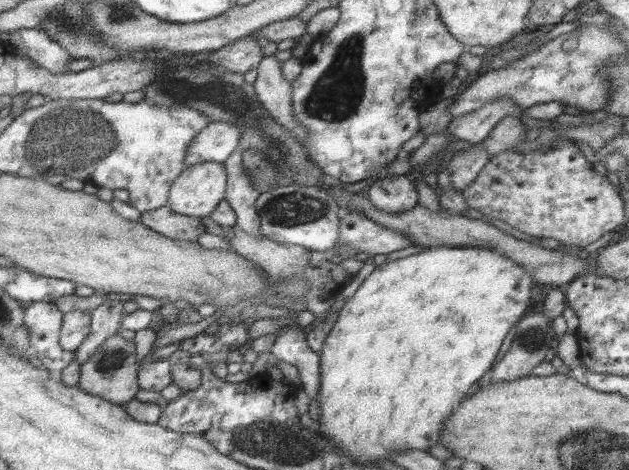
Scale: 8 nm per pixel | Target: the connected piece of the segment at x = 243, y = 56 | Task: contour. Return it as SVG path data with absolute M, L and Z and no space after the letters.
M244 37L226 45L209 55L209 64L223 67L241 74L256 69L260 58L264 56L255 40Z

